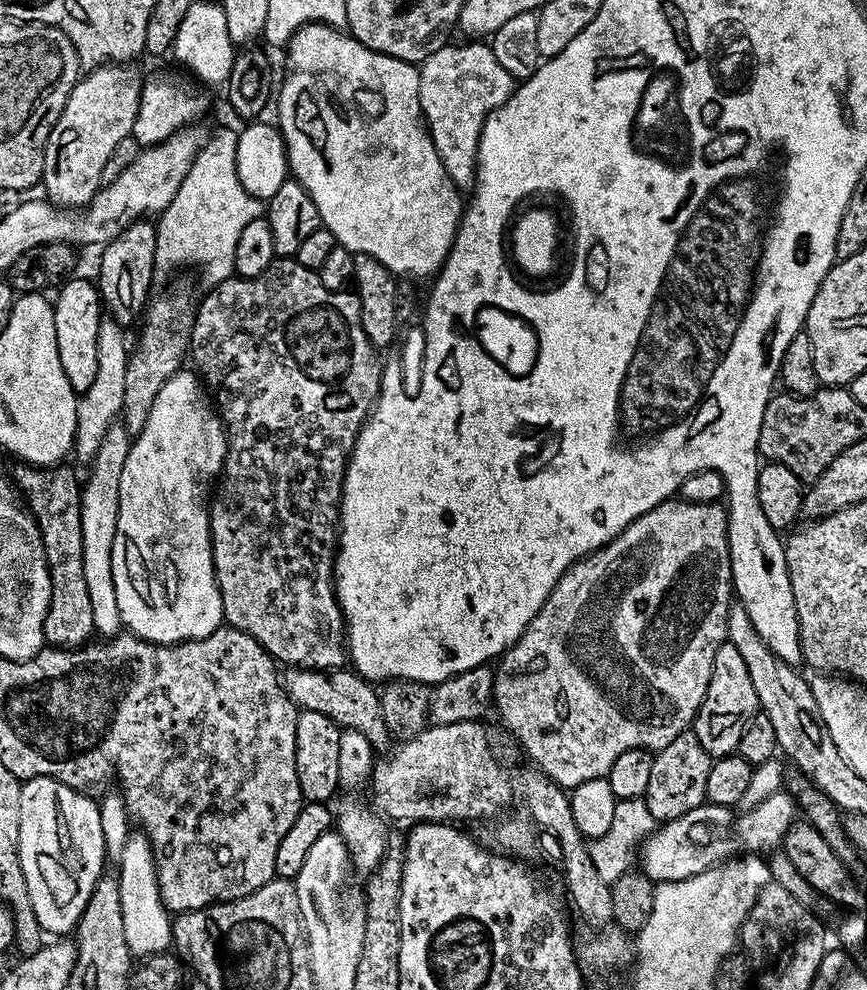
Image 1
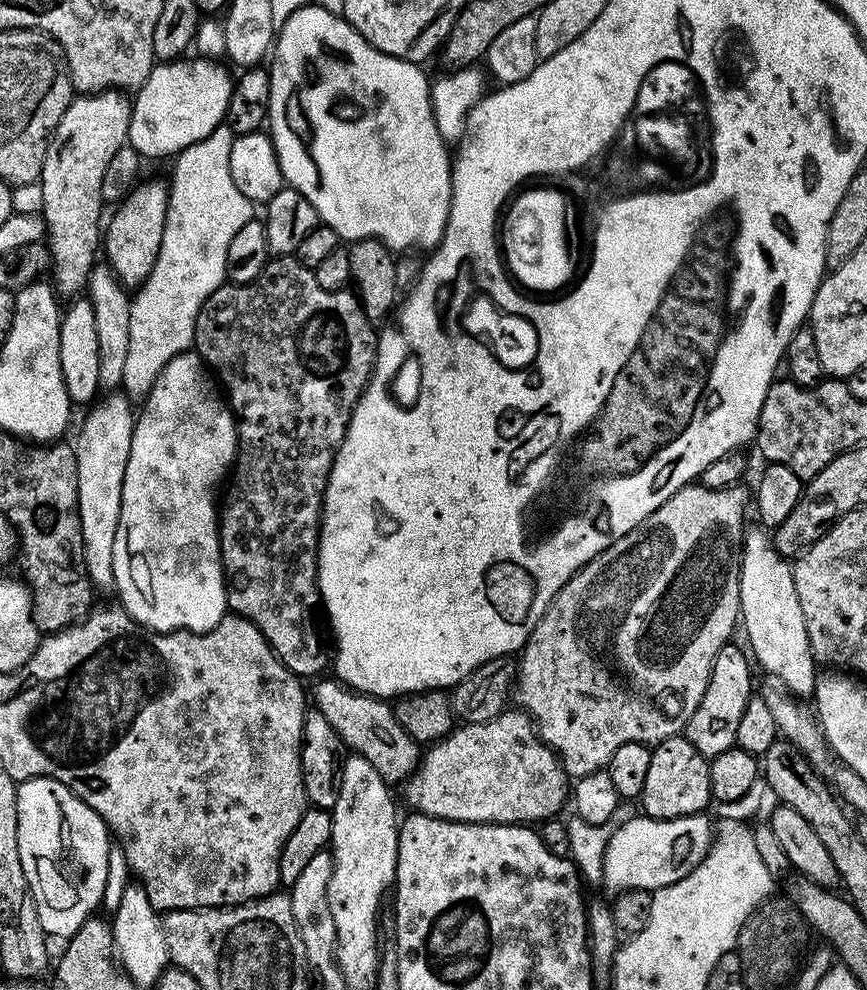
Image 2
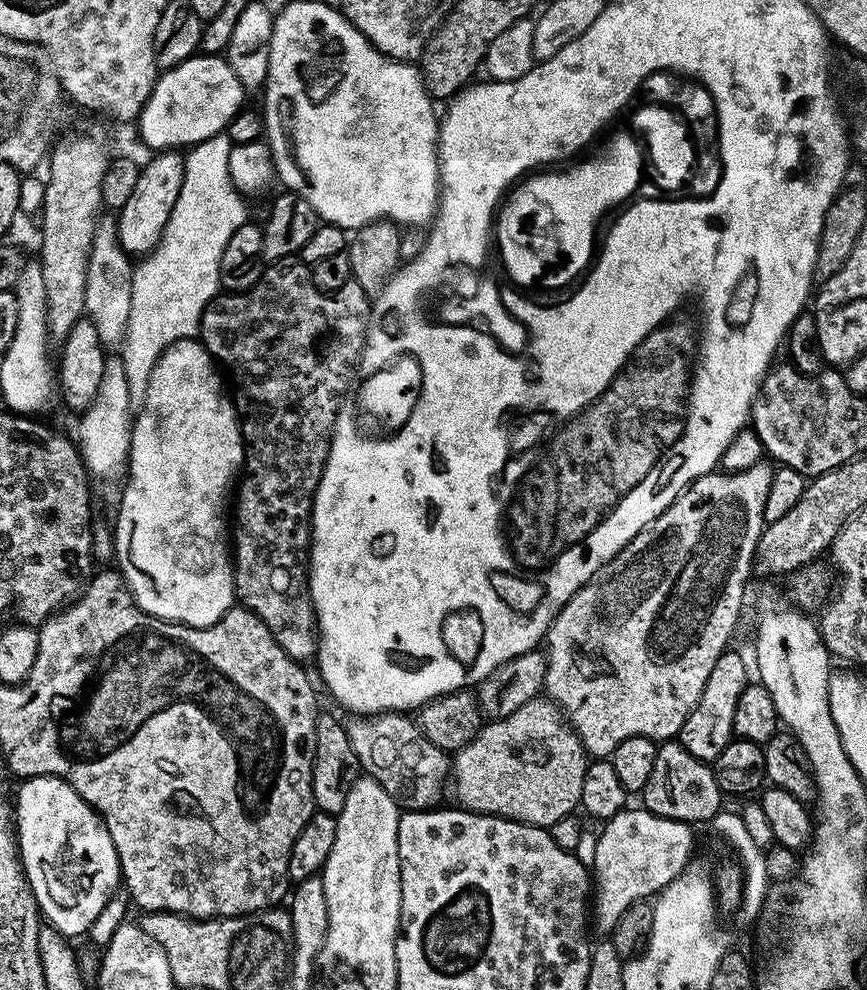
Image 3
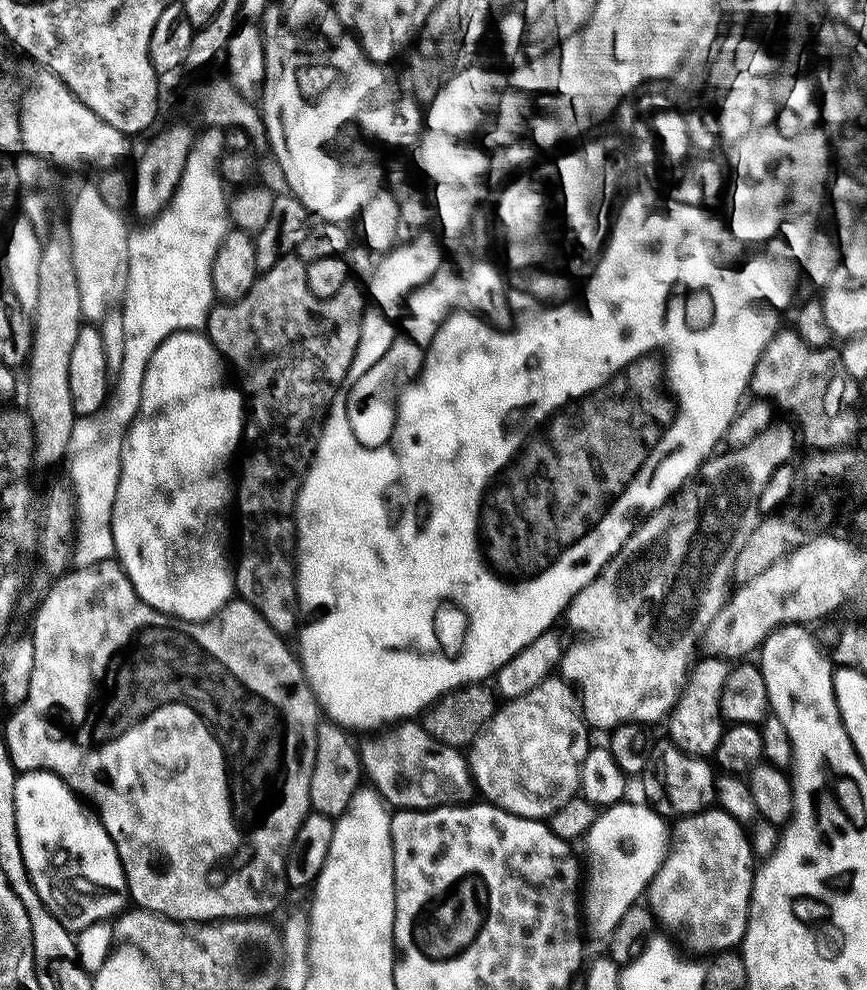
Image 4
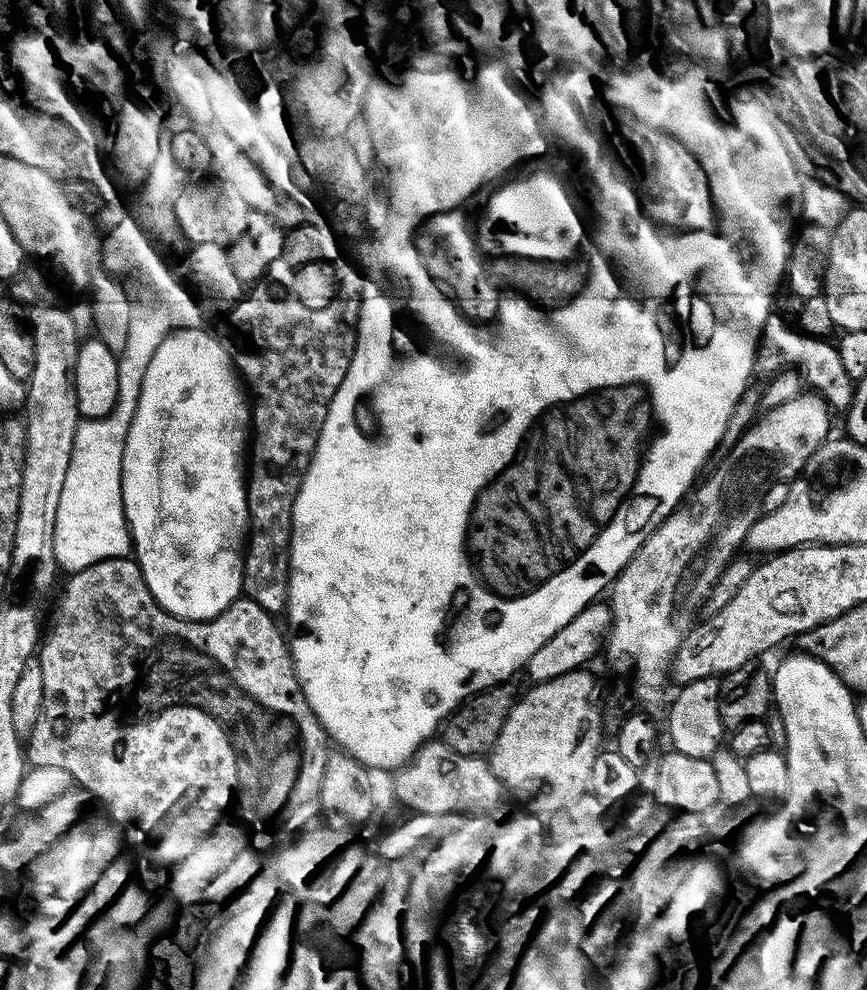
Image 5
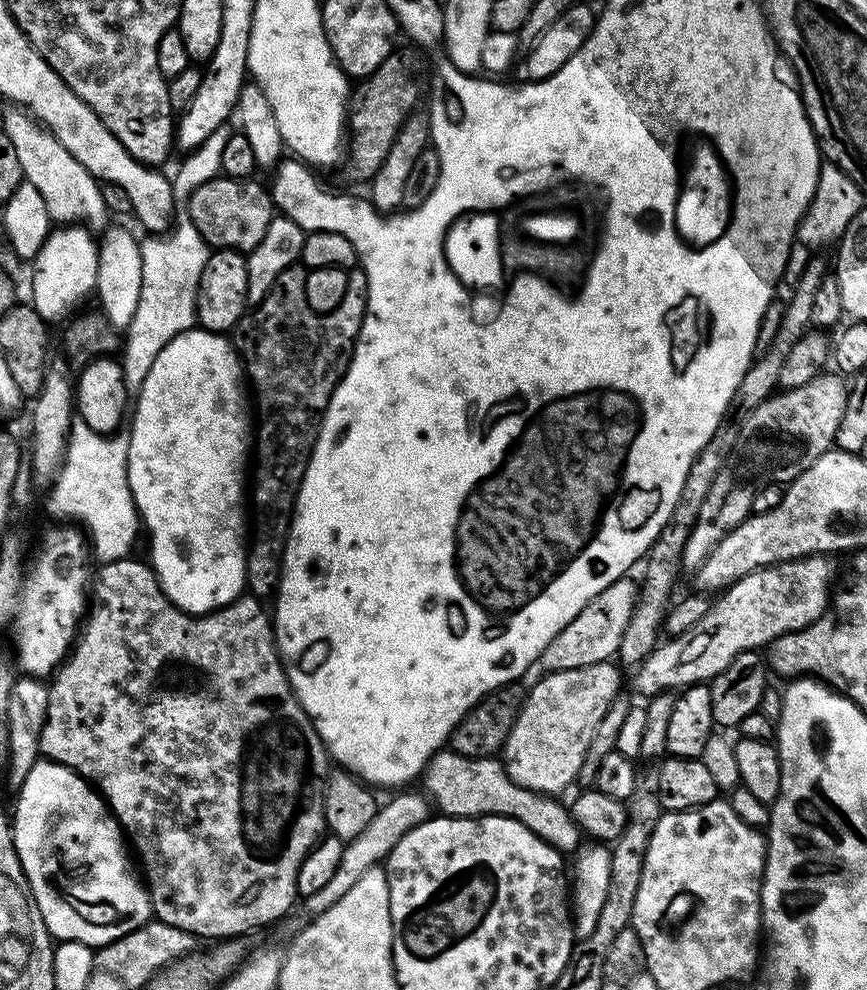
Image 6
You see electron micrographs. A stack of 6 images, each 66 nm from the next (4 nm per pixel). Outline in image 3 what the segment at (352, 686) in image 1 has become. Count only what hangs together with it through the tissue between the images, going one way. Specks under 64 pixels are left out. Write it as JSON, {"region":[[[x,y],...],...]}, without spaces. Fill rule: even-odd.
{"region":[[[389,711],[352,714],[347,717],[349,720],[343,721],[343,725],[357,765],[376,779],[401,809],[428,810],[433,807],[432,799],[438,792],[440,778],[445,779],[449,773],[450,760],[443,748],[436,748],[434,742],[422,734],[415,719],[407,720],[406,717]],[[384,728],[388,728],[388,732],[384,732]]]}

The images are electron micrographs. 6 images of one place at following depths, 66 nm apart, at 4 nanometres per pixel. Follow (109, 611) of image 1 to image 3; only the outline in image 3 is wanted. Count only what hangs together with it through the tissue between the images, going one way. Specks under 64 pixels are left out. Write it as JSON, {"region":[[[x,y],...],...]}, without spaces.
{"region":[[[122,360],[105,361],[102,380],[94,402],[80,417],[78,426],[78,447],[85,467],[91,477],[100,480],[116,480],[125,475],[128,455],[132,447],[132,426],[134,416],[127,389],[125,364]]]}

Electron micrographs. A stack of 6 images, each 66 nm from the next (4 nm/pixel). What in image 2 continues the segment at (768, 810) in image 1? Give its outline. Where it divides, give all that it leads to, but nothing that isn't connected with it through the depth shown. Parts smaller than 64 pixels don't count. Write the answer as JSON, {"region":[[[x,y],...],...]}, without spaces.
{"region":[[[636,814],[624,823],[617,823],[611,829],[611,836],[605,848],[603,887],[616,888],[617,893],[630,890],[646,890],[653,893],[657,888],[665,888],[686,878],[686,874],[690,874],[703,862],[704,855],[712,846],[714,824],[706,817],[707,815],[697,814],[673,820],[653,820],[650,816]]]}

